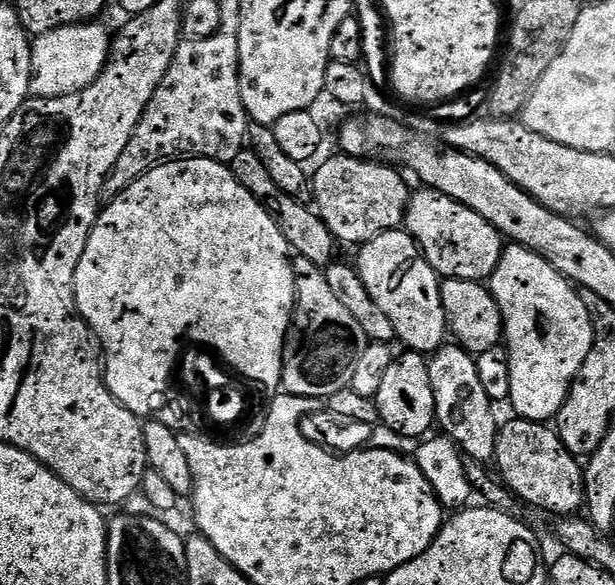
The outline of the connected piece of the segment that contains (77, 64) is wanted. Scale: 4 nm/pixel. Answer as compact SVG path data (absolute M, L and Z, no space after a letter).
M101 21L76 23L38 35L32 45L30 92L39 99L54 99L60 95L73 95L97 80L109 59L111 31Z

